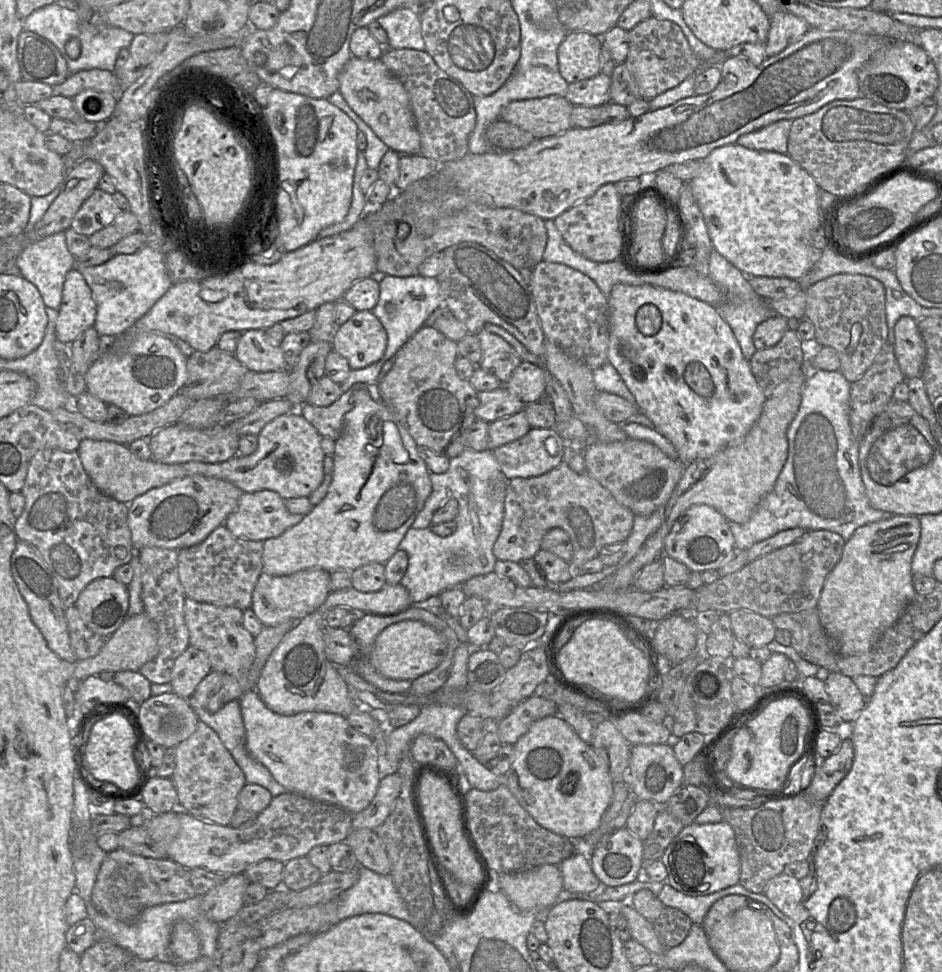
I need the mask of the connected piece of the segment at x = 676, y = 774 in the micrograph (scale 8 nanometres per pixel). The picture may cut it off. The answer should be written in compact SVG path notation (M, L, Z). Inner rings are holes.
M672 741L664 744L631 745L627 782L637 800L646 800L664 806L683 785L683 776L683 766L675 756Z

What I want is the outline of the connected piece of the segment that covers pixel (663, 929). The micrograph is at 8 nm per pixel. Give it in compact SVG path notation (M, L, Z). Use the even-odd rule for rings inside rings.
M665 906L652 924L663 946L674 948L687 937L693 923L679 909Z

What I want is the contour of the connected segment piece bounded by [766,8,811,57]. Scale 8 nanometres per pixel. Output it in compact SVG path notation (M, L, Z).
M779 9L770 20L770 29L766 40L767 56L773 56L798 40L811 26L809 23L789 11Z

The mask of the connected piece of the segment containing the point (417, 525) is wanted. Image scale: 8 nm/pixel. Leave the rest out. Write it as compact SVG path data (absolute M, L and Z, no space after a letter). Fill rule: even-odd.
M468 447L450 459L446 472L430 472L429 476L432 492L398 546L398 550L408 555L408 567L399 583L409 592L412 603L460 587L474 576L494 572L497 559L493 546L502 529L504 502L510 481L502 473L493 450L475 451ZM450 499L458 502L458 514L454 519L457 529L449 536L439 536L430 529L431 520L434 513Z

